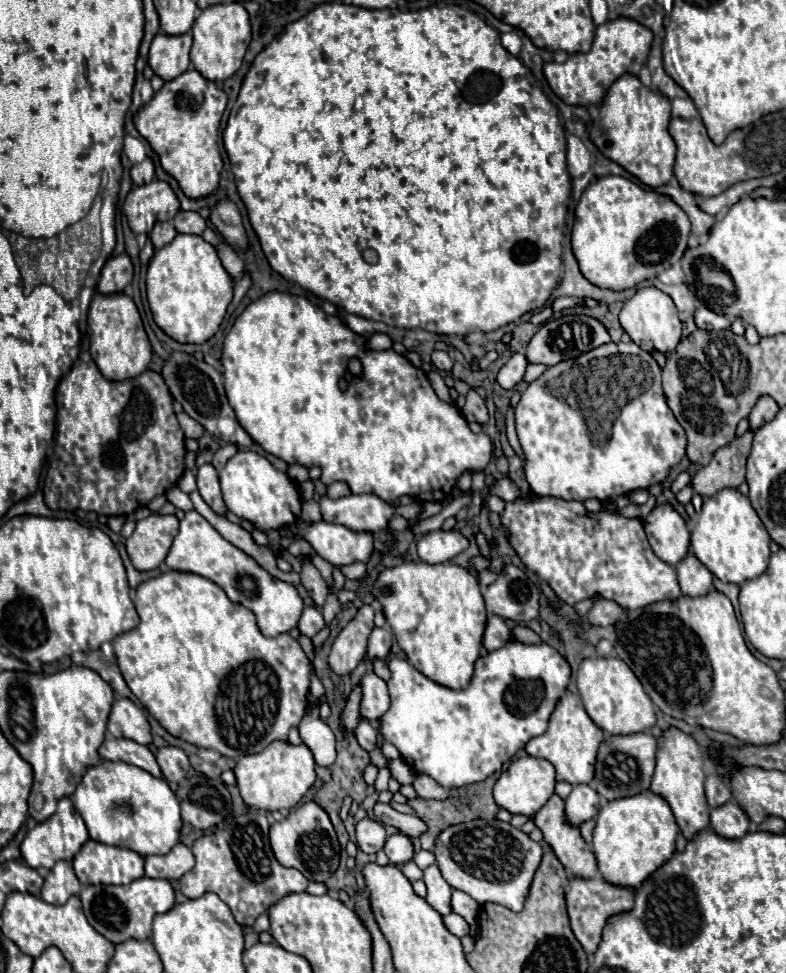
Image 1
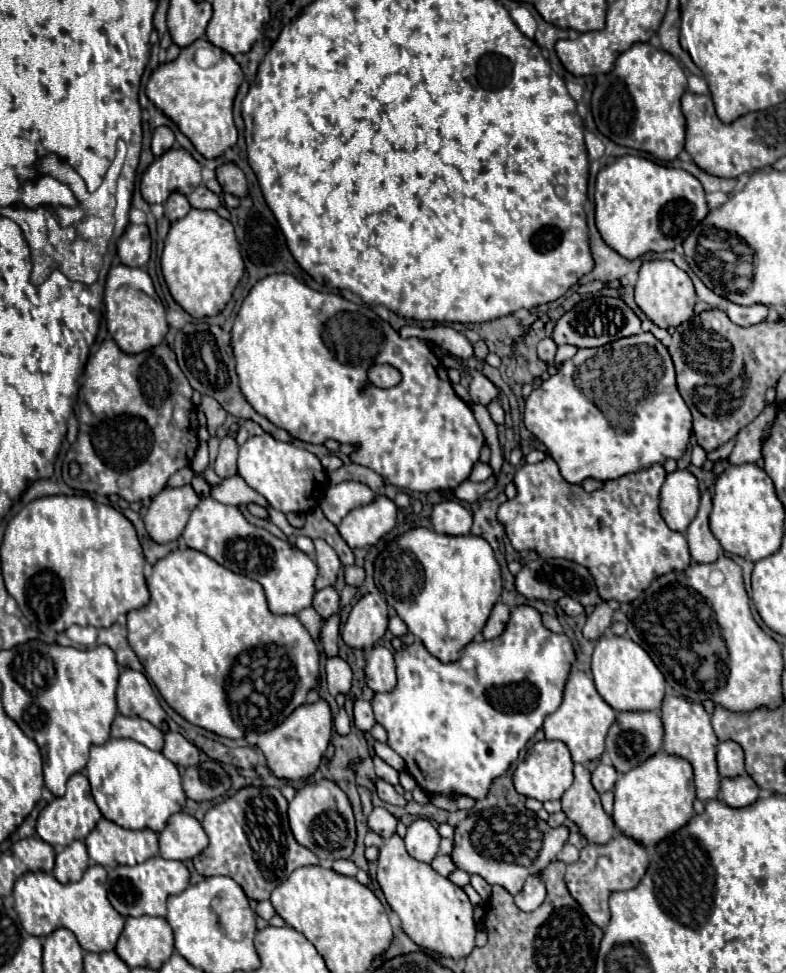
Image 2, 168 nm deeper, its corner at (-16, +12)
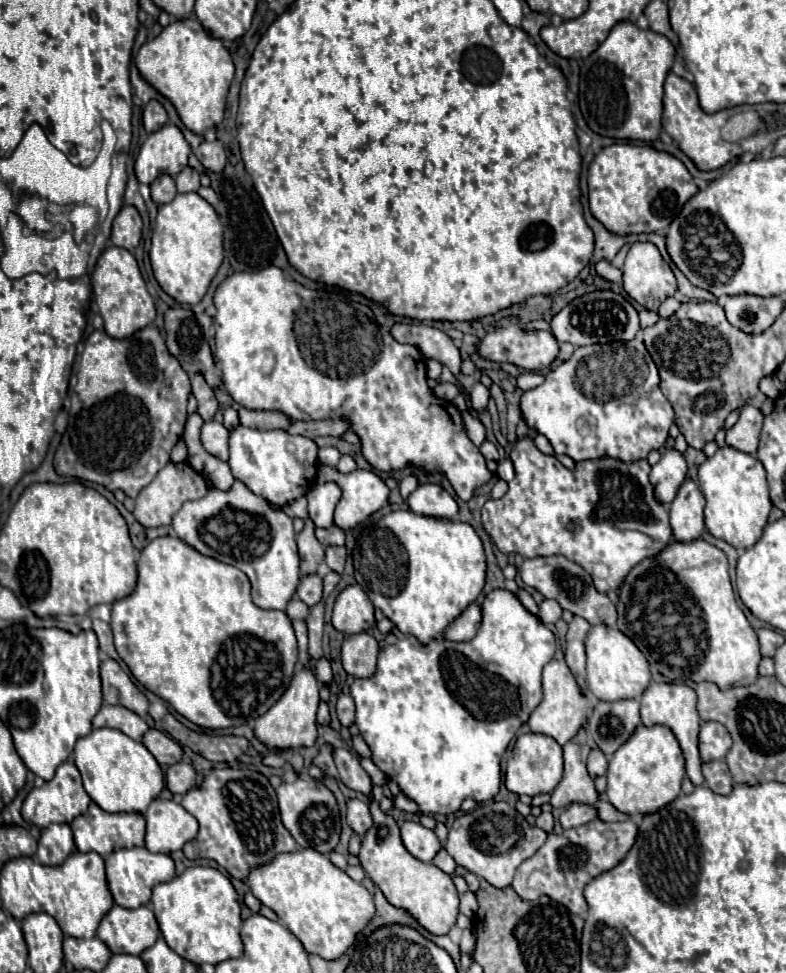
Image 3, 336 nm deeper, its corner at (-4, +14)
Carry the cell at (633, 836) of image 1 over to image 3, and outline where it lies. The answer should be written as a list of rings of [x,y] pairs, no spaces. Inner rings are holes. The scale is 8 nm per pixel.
[[[640,725],[608,763],[606,799],[626,815],[656,813],[656,809],[680,797],[684,775],[684,757],[672,731],[666,727]]]

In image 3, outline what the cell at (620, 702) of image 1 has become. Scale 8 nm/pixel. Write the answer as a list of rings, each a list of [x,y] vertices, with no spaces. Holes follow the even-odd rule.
[[[596,625],[586,637],[586,685],[600,701],[618,701],[624,697],[640,697],[650,685],[650,669],[640,649],[618,629]]]

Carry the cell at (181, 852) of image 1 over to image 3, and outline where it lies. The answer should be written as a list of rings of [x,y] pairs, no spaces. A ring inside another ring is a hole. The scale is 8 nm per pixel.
[[[154,799],[146,811],[146,849],[150,853],[172,853],[192,841],[198,833],[196,819],[178,803]]]

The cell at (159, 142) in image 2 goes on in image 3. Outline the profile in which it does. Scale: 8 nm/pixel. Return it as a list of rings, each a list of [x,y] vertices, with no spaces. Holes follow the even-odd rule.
[[[150,101],[144,109],[144,129],[146,133],[154,133],[158,129],[162,129],[168,123],[166,111],[158,101]]]

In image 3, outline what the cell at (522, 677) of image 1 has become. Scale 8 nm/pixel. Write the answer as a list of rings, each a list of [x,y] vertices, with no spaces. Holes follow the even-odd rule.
[[[494,589],[486,595],[486,599],[482,603],[482,625],[480,625],[476,637],[470,641],[454,643],[448,639],[434,639],[434,641],[430,641],[430,645],[422,645],[416,637],[406,637],[390,647],[384,647],[378,655],[376,673],[370,679],[356,679],[350,685],[350,695],[354,691],[352,697],[356,703],[356,725],[360,729],[360,735],[372,749],[372,761],[386,773],[388,779],[394,779],[400,785],[404,795],[408,795],[412,801],[418,803],[422,813],[450,815],[460,809],[460,803],[466,797],[472,797],[474,801],[492,799],[500,789],[500,761],[502,761],[500,757],[506,753],[506,747],[510,745],[516,731],[528,721],[528,717],[536,709],[536,705],[540,705],[540,701],[542,701],[542,669],[548,661],[554,659],[554,651],[556,651],[554,633],[538,617],[528,613],[514,593],[504,591],[504,589]]]

